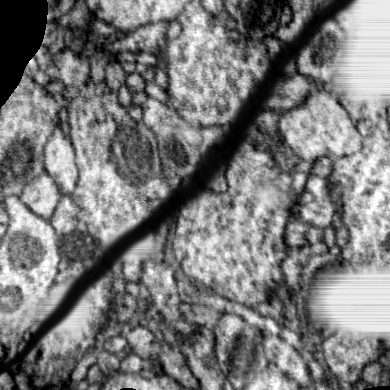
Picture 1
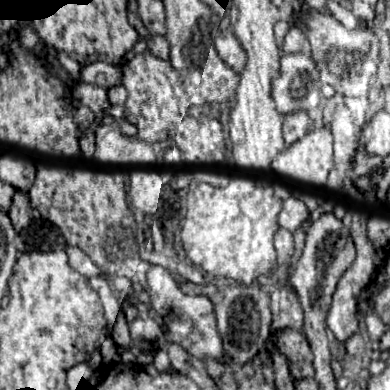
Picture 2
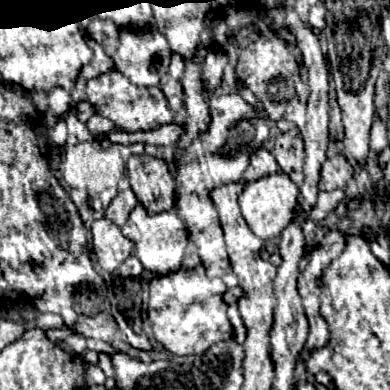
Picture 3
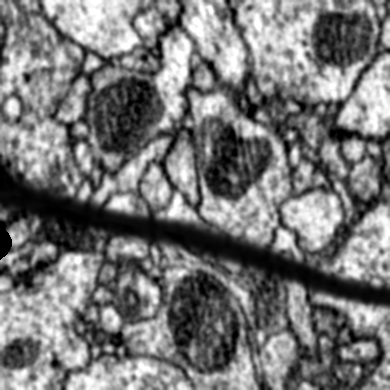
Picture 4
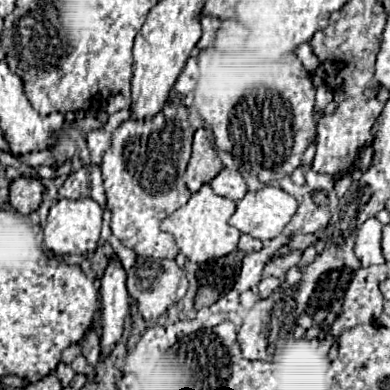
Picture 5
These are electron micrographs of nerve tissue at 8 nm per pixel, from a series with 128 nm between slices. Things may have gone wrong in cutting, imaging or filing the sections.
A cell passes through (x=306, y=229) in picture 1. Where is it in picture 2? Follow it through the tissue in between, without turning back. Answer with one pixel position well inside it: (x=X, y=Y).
(x=293, y=213)

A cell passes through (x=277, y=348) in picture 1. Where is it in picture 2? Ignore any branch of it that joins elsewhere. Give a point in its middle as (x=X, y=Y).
(x=300, y=358)

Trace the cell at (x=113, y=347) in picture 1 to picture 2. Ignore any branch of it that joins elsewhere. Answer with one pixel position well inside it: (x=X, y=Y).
(x=120, y=333)

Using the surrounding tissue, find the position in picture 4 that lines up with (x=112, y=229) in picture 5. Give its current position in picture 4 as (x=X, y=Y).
(x=274, y=239)

